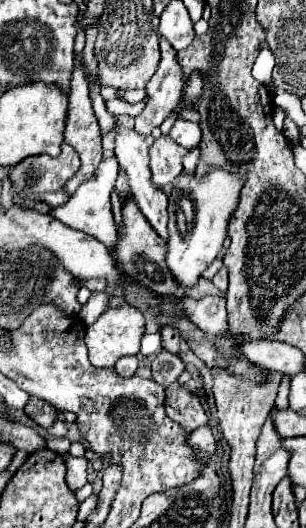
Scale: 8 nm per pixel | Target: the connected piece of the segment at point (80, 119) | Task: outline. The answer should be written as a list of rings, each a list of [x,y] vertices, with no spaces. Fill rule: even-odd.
[[[75,60],[75,74],[71,76],[71,96],[69,96],[69,116],[67,116],[67,126],[65,126],[65,142],[69,146],[73,146],[75,150],[79,150],[79,158],[81,158],[79,170],[65,184],[65,192],[69,196],[73,196],[75,190],[93,176],[93,172],[97,170],[97,166],[101,162],[101,134],[99,134],[99,124],[97,124],[97,118],[95,118],[93,108],[91,108],[87,80],[85,80],[85,76],[81,72],[79,60]]]

